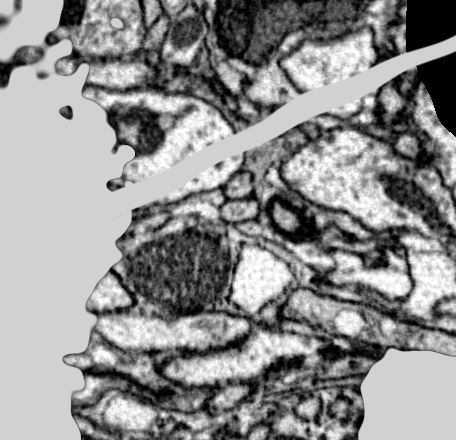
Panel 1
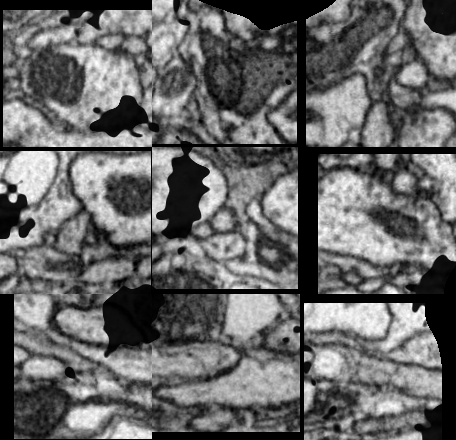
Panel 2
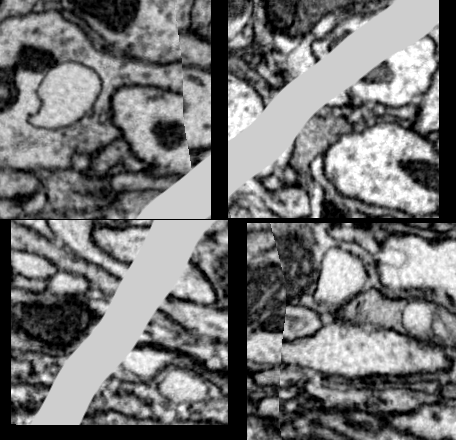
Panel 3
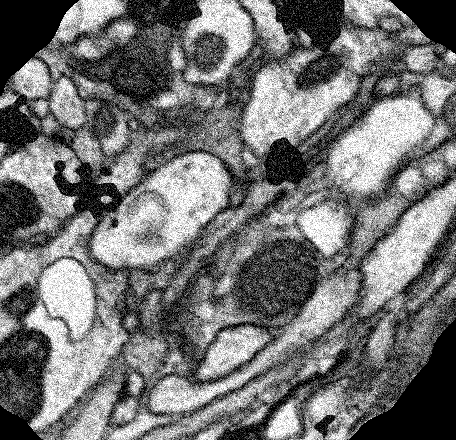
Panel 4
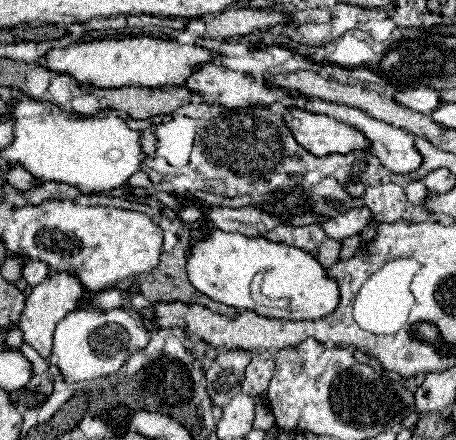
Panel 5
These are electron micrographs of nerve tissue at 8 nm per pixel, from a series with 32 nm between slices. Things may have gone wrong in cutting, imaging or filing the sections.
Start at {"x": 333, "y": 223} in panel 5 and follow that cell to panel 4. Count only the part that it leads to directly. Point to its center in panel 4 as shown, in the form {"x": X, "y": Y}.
{"x": 149, "y": 313}

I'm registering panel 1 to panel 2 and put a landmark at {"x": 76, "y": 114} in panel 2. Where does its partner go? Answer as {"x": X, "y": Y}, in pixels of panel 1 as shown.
{"x": 78, "y": 41}

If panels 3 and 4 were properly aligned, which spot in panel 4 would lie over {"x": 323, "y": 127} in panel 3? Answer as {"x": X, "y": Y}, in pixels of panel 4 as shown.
{"x": 224, "y": 126}

